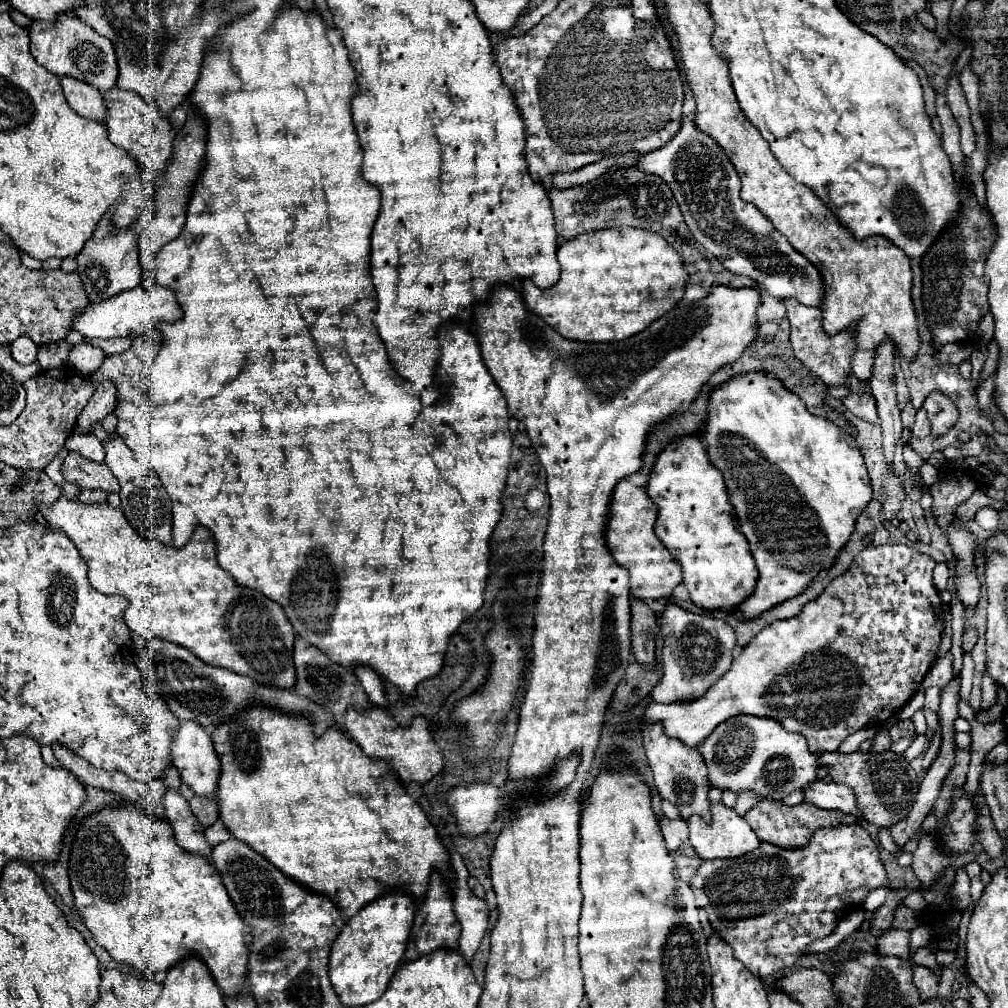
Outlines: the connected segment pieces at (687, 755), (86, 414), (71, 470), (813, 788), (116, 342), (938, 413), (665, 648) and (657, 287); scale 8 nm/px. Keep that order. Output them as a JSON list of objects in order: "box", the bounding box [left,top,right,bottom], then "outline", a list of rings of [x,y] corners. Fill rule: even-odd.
[{"box":[642,723,710,821],"outline":[[[646,723],[642,727],[642,739],[646,757],[650,763],[650,769],[654,773],[654,785],[662,799],[672,801],[680,809],[680,817],[688,819],[690,815],[700,815],[706,821],[710,821],[710,799],[708,799],[708,771],[706,763],[696,747],[686,747],[684,743],[678,743],[678,739],[670,739],[658,723]]]},{"box":[78,381,118,433],"outline":[[[102,381],[96,383],[96,391],[88,401],[88,407],[84,407],[82,415],[78,417],[78,429],[82,433],[88,433],[92,423],[102,421],[106,415],[110,415],[116,409],[118,403],[118,391],[114,389],[114,383],[110,381]]]},{"box":[62,453,120,493],"outline":[[[68,453],[62,463],[62,475],[68,483],[76,483],[82,489],[104,489],[108,493],[120,489],[116,477],[104,463],[86,459],[80,453]]]},{"box":[804,781,860,817],"outline":[[[814,781],[810,787],[804,787],[804,801],[822,809],[840,809],[842,813],[852,813],[860,817],[856,809],[856,799],[850,787],[826,783],[826,781]]]},{"box":[84,337,132,356],"outline":[[[118,337],[118,339],[106,340],[84,339],[84,343],[86,343],[86,345],[94,345],[94,347],[99,347],[108,356],[126,351],[126,349],[132,345],[132,339],[122,339],[122,337]]]},{"box":[924,391,958,435],"outline":[[[932,391],[926,401],[924,401],[924,409],[928,411],[928,419],[932,423],[932,435],[944,435],[958,419],[958,411],[956,405],[952,403],[950,397],[946,397],[940,391]]]},{"box":[648,603,736,703],"outline":[[[668,603],[658,619],[662,637],[662,679],[648,695],[648,702],[678,703],[678,699],[698,699],[706,687],[714,685],[730,667],[734,659],[736,635],[724,619],[696,615]]]},{"box":[522,227,688,343],"outline":[[[614,227],[614,229],[598,229],[598,231],[592,231],[592,233],[582,233],[582,235],[576,235],[574,239],[570,241],[564,241],[560,247],[558,247],[558,263],[562,267],[560,271],[560,279],[554,287],[548,287],[548,289],[540,289],[536,287],[530,279],[524,279],[522,281],[522,301],[524,301],[524,307],[526,311],[538,315],[542,321],[546,321],[554,331],[558,331],[562,337],[566,339],[574,339],[574,341],[594,341],[594,343],[600,343],[600,341],[622,341],[622,339],[628,339],[630,335],[636,335],[638,331],[644,331],[654,319],[662,317],[666,311],[670,311],[684,295],[684,287],[688,283],[688,273],[684,271],[682,267],[682,257],[656,233],[652,231],[642,231],[642,229],[634,229],[634,227]]]}]

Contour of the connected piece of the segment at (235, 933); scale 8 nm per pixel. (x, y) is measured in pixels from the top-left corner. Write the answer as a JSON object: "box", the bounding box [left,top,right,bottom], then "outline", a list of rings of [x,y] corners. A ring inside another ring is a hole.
{"box":[68,803,252,995],"outline":[[[132,803],[98,809],[84,817],[76,829],[68,875],[74,893],[74,907],[96,943],[104,947],[114,961],[128,963],[142,973],[158,973],[176,965],[184,955],[198,955],[204,959],[214,981],[226,995],[234,995],[244,987],[248,947],[252,941],[250,927],[240,921],[214,865],[200,855],[182,851],[178,843],[174,843],[172,827],[166,819],[154,819],[138,811]]]}

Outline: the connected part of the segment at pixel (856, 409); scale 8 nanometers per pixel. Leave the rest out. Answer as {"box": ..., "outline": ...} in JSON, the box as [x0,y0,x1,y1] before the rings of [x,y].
{"box":[842,393,878,423],"outline":[[[852,393],[846,399],[842,399],[842,403],[860,419],[868,421],[868,423],[878,423],[878,413],[876,413],[876,401],[872,395],[868,393]]]}

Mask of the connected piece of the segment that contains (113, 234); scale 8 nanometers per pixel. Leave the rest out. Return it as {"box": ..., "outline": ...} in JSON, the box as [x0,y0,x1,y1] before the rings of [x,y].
{"box":[76,213,142,301],"outline":[[[112,213],[104,215],[104,219],[98,223],[94,237],[78,253],[76,263],[78,263],[76,273],[84,283],[84,289],[90,301],[108,299],[120,291],[140,285],[142,281],[142,271],[138,265],[138,235],[134,233],[132,227],[126,227],[126,229],[116,227],[112,221]]]}

